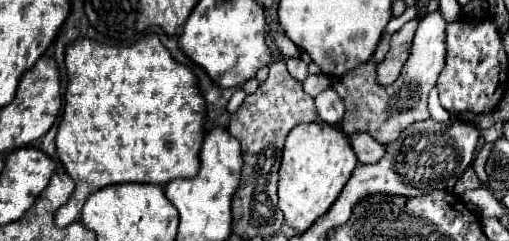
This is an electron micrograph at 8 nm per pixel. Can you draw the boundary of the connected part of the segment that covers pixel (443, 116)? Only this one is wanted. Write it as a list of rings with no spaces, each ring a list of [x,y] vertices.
[[[432,89],[432,97],[430,97],[430,101],[428,101],[428,109],[430,109],[430,117],[432,117],[434,121],[438,121],[438,123],[450,123],[450,121],[452,121],[450,113],[440,105],[436,89]]]

